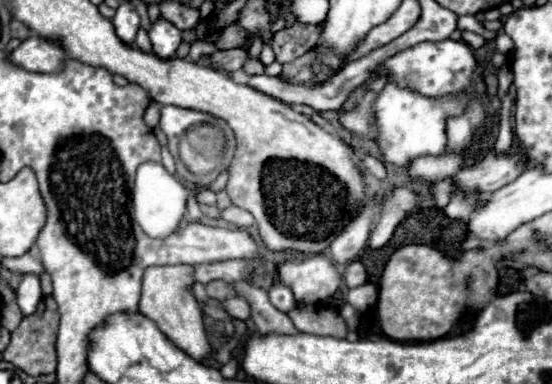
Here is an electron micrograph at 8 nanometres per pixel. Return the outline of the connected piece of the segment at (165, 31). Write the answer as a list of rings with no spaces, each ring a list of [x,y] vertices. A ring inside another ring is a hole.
[[[159,18],[159,22],[155,22],[149,30],[149,38],[153,44],[153,54],[157,54],[163,60],[175,58],[177,46],[181,44],[181,32],[177,32],[173,24]]]

